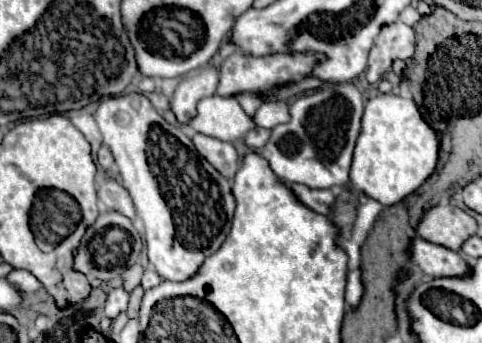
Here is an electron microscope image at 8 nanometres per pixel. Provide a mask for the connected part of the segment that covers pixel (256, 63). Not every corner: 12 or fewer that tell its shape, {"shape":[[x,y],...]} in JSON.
{"shape":[[231,54],[219,96],[267,92],[303,80],[321,56]]}

